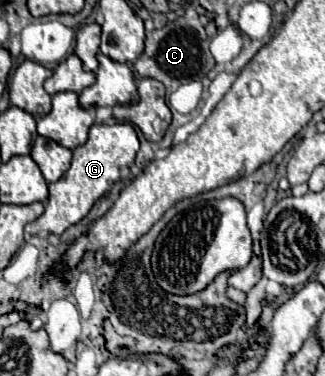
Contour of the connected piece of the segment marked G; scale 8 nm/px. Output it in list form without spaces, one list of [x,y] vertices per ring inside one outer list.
[[[117,122],[113,126],[107,124],[93,124],[89,130],[89,138],[83,146],[73,150],[71,168],[53,184],[49,184],[49,198],[45,204],[45,212],[25,226],[25,232],[35,236],[43,230],[51,234],[63,234],[69,226],[77,224],[91,206],[119,180],[119,170],[131,166],[135,154],[139,150],[139,138],[131,124]]]

